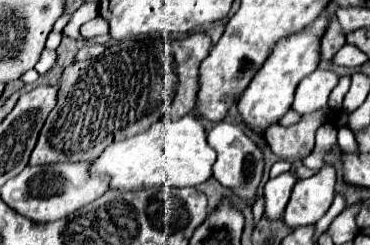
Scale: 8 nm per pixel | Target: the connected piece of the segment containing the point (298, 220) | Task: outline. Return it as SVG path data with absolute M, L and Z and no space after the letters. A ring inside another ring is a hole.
M325 165L317 175L309 179L299 179L285 207L283 223L289 229L315 225L333 203L335 181L337 181L337 175L331 165Z

